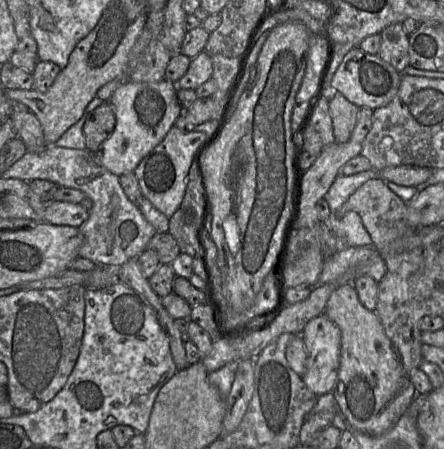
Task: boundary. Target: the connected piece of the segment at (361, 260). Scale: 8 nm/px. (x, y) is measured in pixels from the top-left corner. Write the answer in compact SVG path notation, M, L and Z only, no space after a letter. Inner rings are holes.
M372 244L346 247L324 260L318 281L309 286L310 291L334 281L346 271L356 272L356 277L368 275L379 282L388 270L381 254Z

